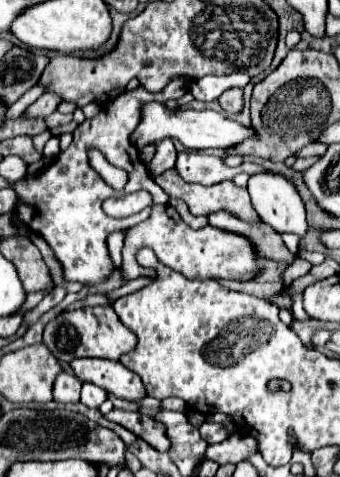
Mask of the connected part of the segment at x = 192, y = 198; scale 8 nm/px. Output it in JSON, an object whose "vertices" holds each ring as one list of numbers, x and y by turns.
{"vertices":[[169,169,155,177,155,183,169,195,185,201,193,215,209,215,211,211,225,209,241,219,259,219,251,205,249,193,245,187,235,185,233,181,221,181,209,187,187,183,179,177,175,169]]}

